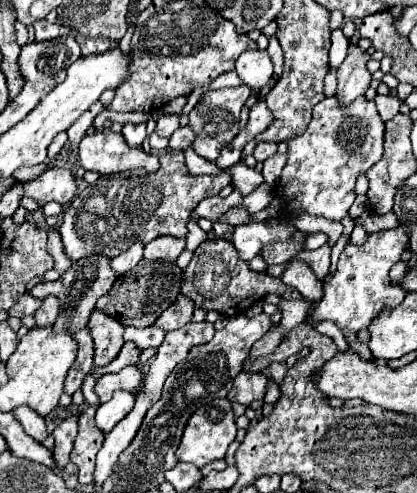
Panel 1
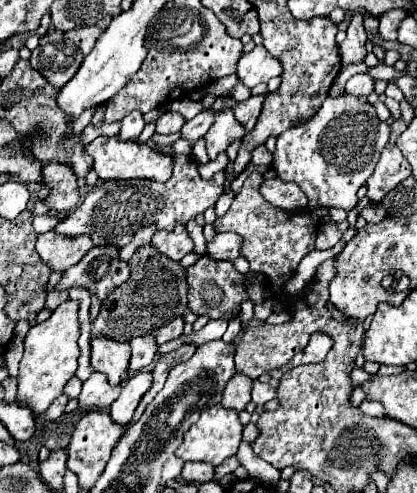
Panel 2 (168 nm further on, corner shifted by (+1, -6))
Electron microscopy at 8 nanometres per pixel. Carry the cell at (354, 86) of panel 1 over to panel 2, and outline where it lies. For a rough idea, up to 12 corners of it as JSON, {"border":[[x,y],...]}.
{"border":[[353,13],[347,39],[339,45],[343,65],[363,63],[367,33]]}

